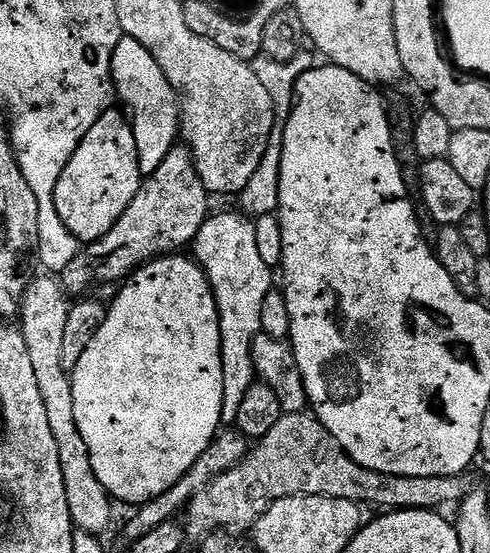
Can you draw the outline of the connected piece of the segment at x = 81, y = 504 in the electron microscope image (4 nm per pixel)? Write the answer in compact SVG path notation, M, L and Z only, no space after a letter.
M54 275L35 276L26 288L20 306L20 328L24 343L28 343L28 356L36 374L36 383L44 399L48 420L52 423L52 435L60 451L60 471L64 471L64 492L68 495L68 511L72 511L75 530L102 535L110 525L112 498L92 471L92 459L88 455L88 443L76 427L76 403L72 399L71 374L64 367L64 326L68 324L71 302Z

